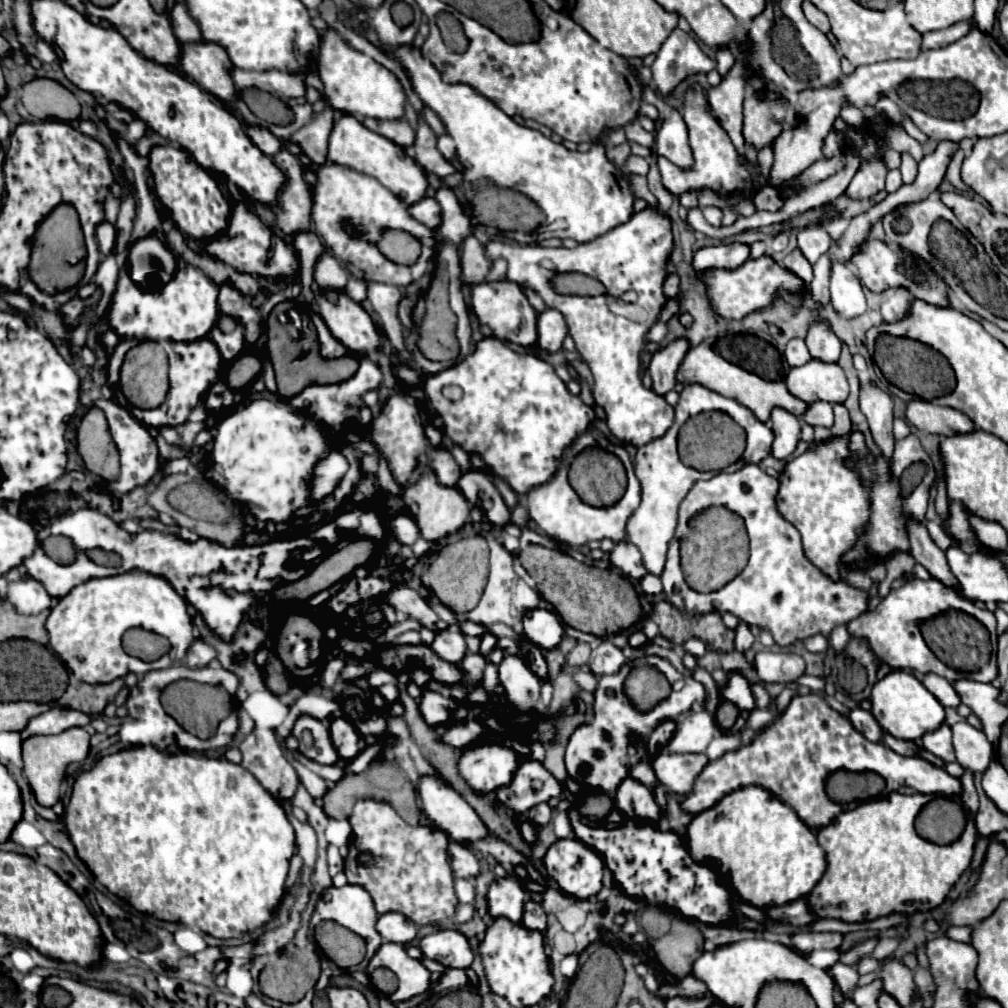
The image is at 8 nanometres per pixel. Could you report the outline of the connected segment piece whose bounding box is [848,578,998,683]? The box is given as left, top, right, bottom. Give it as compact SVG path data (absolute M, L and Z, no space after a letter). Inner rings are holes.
M908 578L900 588L890 590L890 594L874 610L868 610L868 612L860 614L858 618L854 618L848 624L848 632L854 638L866 638L870 648L872 648L872 652L874 652L874 656L876 656L876 660L880 664L888 664L892 670L914 670L914 672L920 672L920 674L934 672L934 674L938 674L938 676L942 676L942 678L946 678L950 682L954 682L958 678L967 678L977 682L992 683L998 676L996 660L998 635L996 633L996 618L994 618L994 614L990 610L978 608L970 600L962 598L954 588L942 584L936 578L930 578L930 580ZM948 608L962 610L962 612L974 616L988 628L993 648L991 659L986 667L977 672L960 672L960 670L954 670L954 668L946 666L944 662L940 662L936 658L936 654L926 646L926 642L924 642L924 638L922 638L922 634L918 630L918 622L920 620L932 618L932 614L944 612Z

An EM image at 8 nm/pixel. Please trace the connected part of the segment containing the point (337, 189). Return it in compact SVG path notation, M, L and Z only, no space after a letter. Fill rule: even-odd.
M338 164L322 166L318 170L318 184L314 188L312 222L314 222L314 230L320 234L320 238L324 238L324 244L330 250L330 254L340 262L346 262L346 268L354 278L376 280L394 286L408 286L410 282L420 280L422 274L426 272L426 264L434 258L436 244L438 244L436 232L420 224L416 218L412 218L406 206L402 206L402 200L398 200L398 196L394 196L386 186L382 186L372 176L366 176L362 172ZM346 220L350 220L350 226L354 228L352 236L348 234L346 226L342 226ZM386 228L406 230L412 236L416 236L420 242L426 242L422 244L424 252L416 264L398 266L378 250L378 242Z

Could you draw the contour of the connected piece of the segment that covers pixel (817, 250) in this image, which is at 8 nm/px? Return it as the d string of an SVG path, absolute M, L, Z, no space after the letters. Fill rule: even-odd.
M806 226L798 230L798 248L810 260L810 264L814 264L824 252L828 252L830 244L832 238L822 226Z

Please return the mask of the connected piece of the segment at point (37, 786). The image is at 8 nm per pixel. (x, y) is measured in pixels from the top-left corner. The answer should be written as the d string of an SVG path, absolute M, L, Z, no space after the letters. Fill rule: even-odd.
M68 728L56 736L32 736L22 744L24 776L28 778L40 806L54 806L60 800L60 784L64 780L66 766L82 762L90 750L90 734L84 728Z

